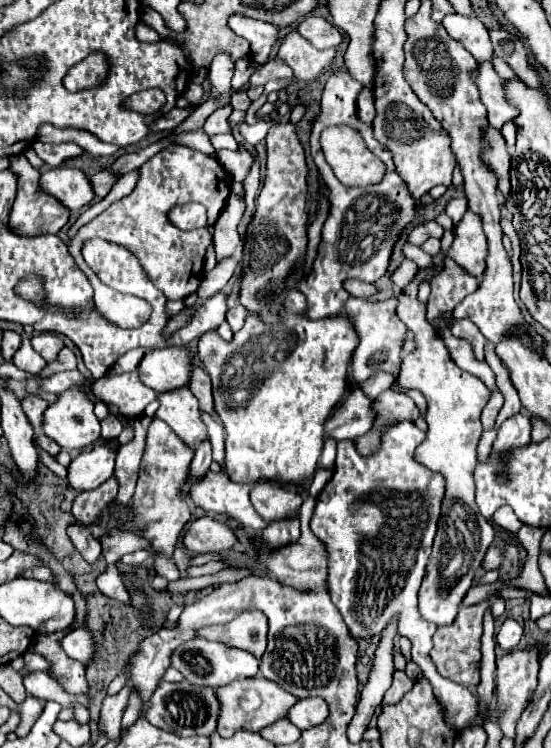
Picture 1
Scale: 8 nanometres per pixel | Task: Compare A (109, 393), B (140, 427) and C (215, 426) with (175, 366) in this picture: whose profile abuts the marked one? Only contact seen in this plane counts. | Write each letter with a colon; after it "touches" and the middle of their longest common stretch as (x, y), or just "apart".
A: touches (145, 384)
B: apart
C: apart

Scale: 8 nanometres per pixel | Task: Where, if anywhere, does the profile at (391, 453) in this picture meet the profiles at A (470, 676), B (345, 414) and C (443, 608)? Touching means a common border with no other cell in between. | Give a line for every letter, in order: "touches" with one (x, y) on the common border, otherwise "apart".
A: touches (435, 666)
B: touches (344, 439)
C: touches (436, 528)

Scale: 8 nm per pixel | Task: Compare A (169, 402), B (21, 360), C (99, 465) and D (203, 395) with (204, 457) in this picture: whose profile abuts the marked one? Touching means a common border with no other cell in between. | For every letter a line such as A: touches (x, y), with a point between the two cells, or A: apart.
A: touches (201, 443)
B: apart
C: apart
D: apart

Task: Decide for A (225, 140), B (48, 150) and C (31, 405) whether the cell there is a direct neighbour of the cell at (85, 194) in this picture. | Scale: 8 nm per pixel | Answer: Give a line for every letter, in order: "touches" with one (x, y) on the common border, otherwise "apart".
A: apart
B: touches (52, 168)
C: apart

